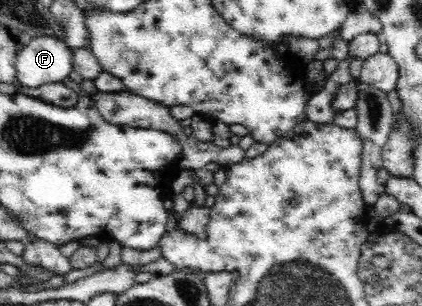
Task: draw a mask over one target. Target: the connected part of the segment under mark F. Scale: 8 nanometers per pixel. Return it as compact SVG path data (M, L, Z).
M56 37L32 39L17 52L17 81L27 87L67 82L72 70L71 56L68 45Z

